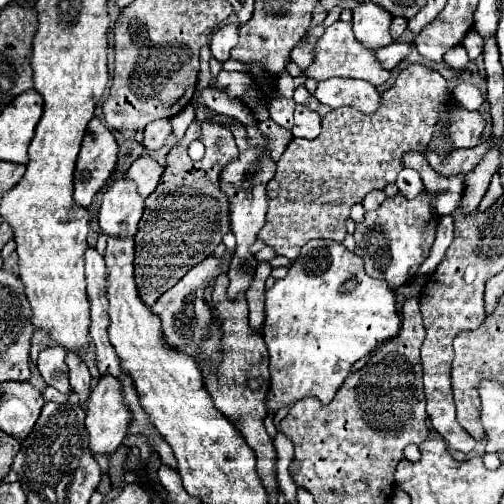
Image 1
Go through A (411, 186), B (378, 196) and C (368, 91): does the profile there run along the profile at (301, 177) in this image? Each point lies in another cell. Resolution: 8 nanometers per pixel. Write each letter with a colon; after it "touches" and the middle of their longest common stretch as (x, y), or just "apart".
A: touches (397, 174)
B: touches (370, 191)
C: touches (358, 107)

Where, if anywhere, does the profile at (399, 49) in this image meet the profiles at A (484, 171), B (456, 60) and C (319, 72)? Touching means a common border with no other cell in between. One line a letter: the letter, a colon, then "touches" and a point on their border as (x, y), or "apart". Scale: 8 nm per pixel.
A: apart
B: apart
C: touches (377, 60)

